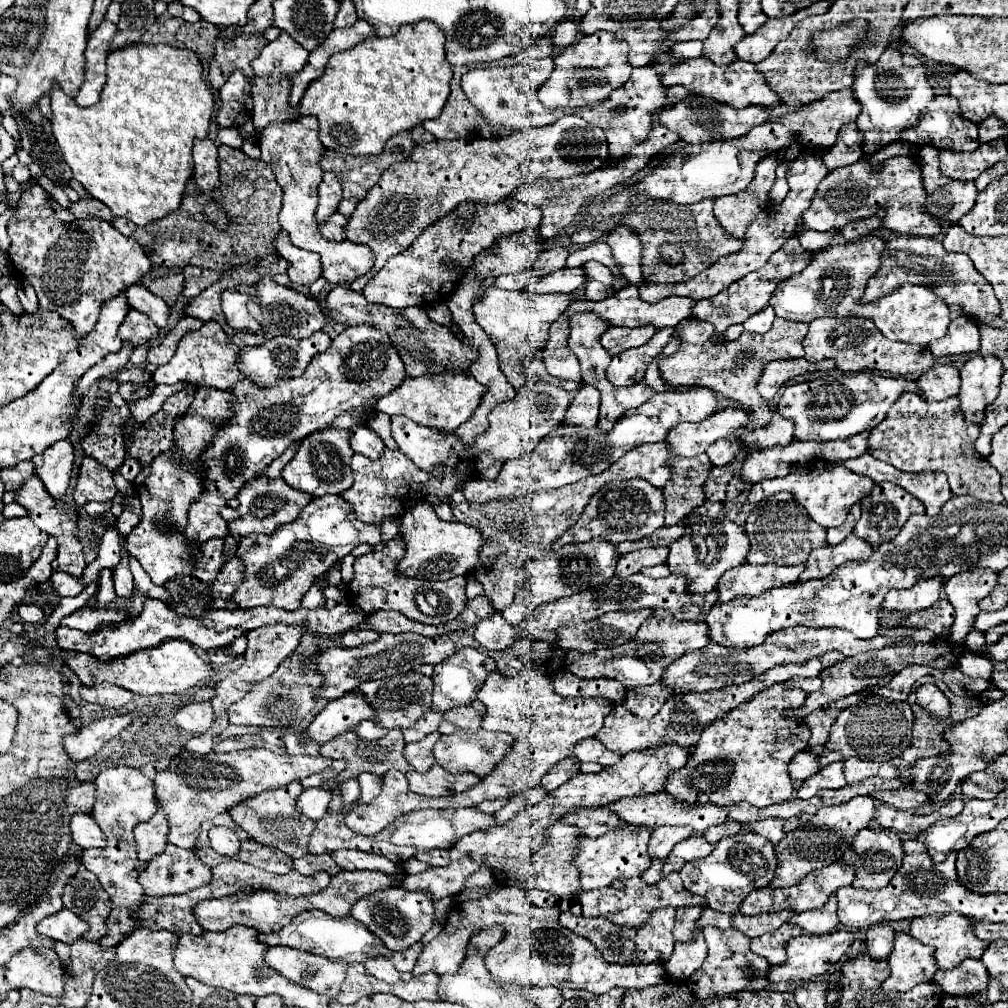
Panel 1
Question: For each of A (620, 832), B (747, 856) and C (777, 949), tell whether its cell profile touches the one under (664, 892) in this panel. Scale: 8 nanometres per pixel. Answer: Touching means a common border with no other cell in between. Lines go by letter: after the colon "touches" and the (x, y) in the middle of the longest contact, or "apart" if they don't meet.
A: touches (595, 889)
B: touches (692, 892)
C: apart

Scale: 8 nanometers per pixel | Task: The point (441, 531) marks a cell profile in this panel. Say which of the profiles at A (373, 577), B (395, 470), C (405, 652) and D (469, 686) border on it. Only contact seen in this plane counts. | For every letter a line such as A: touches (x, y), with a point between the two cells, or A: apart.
A: touches (417, 577)
B: touches (412, 506)
C: apart
D: apart

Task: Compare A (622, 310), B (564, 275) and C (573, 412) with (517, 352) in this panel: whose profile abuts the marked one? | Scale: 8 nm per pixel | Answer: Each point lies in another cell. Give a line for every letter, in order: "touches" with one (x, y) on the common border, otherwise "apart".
A: touches (569, 305)
B: touches (552, 292)
C: apart

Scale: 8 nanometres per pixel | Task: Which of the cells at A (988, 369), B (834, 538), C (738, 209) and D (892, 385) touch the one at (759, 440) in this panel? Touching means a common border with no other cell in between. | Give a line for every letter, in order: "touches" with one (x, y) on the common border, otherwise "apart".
A: apart
B: apart
C: apart
D: touches (790, 419)

